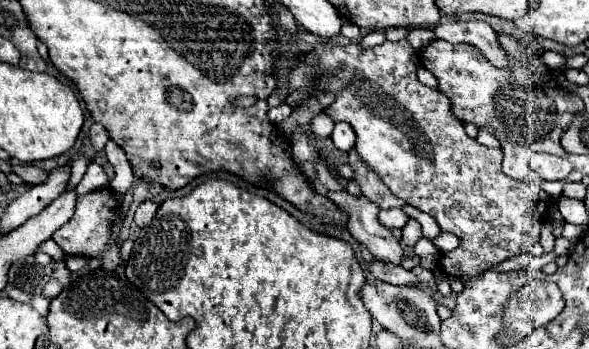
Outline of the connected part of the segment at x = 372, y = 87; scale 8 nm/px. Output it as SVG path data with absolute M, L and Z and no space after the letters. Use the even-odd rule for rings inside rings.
M408 39L396 43L386 41L374 49L360 49L358 45L340 47L324 41L318 43L312 53L298 59L298 65L290 73L290 91L296 89L314 95L314 89L324 89L336 93L336 101L324 113L332 121L348 121L352 125L360 157L382 177L396 197L432 215L442 231L460 237L460 245L442 253L436 265L444 275L458 277L466 283L486 273L492 265L514 255L530 253L532 245L540 239L550 197L536 185L508 179L502 173L502 149L488 149L466 135L464 125L450 111L448 97L416 79L416 63L412 61L412 55L414 49Z

